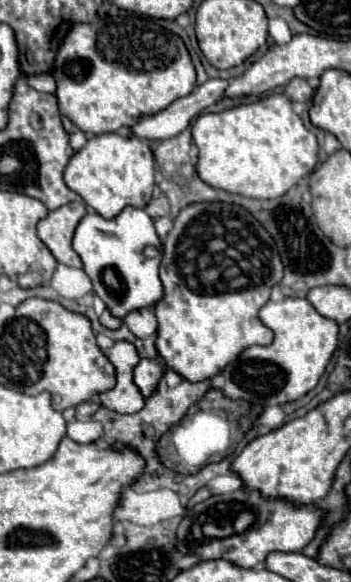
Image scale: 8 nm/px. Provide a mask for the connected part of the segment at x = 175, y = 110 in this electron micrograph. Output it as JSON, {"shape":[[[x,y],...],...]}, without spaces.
{"shape":[[[208,79],[204,85],[196,87],[190,95],[176,99],[174,103],[170,103],[166,109],[142,117],[136,125],[130,127],[130,131],[140,137],[140,139],[170,139],[176,137],[180,131],[184,131],[192,117],[196,117],[198,113],[202,113],[206,107],[214,105],[218,99],[222,99],[224,89],[226,89],[228,81],[224,79]]]}

